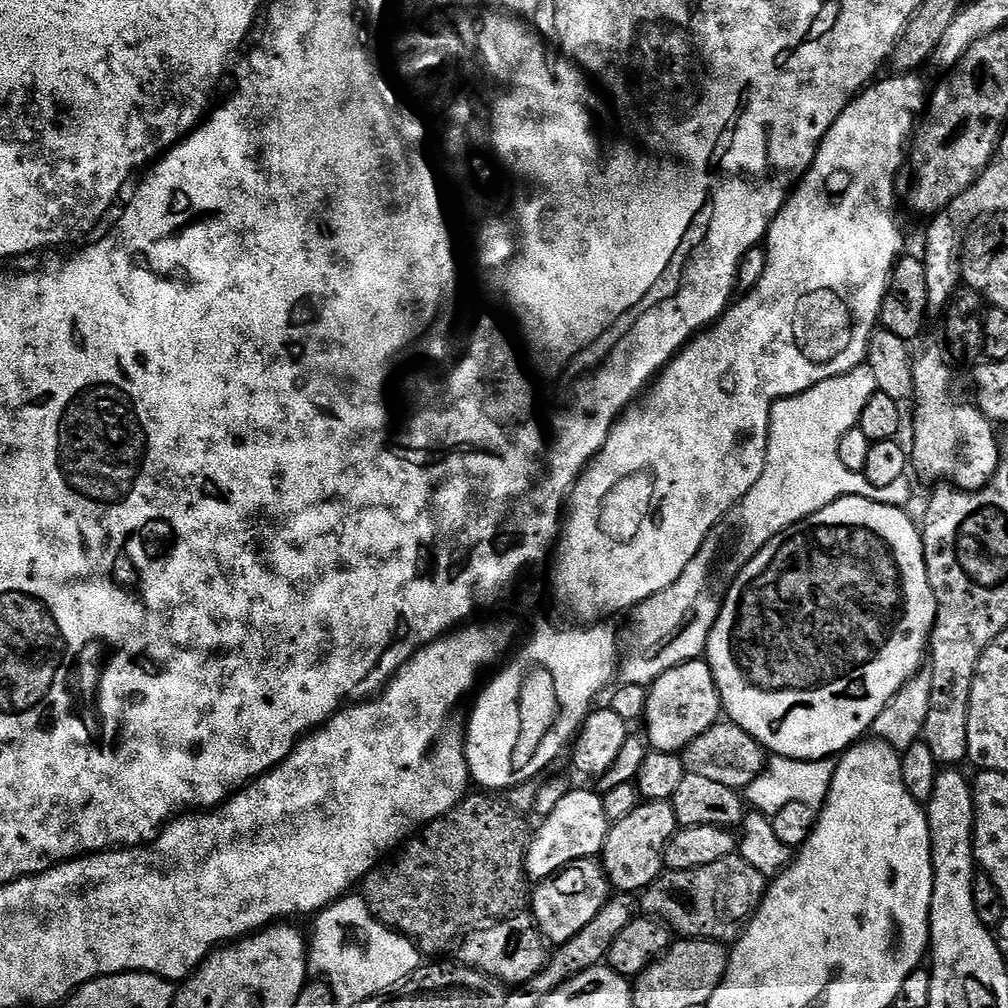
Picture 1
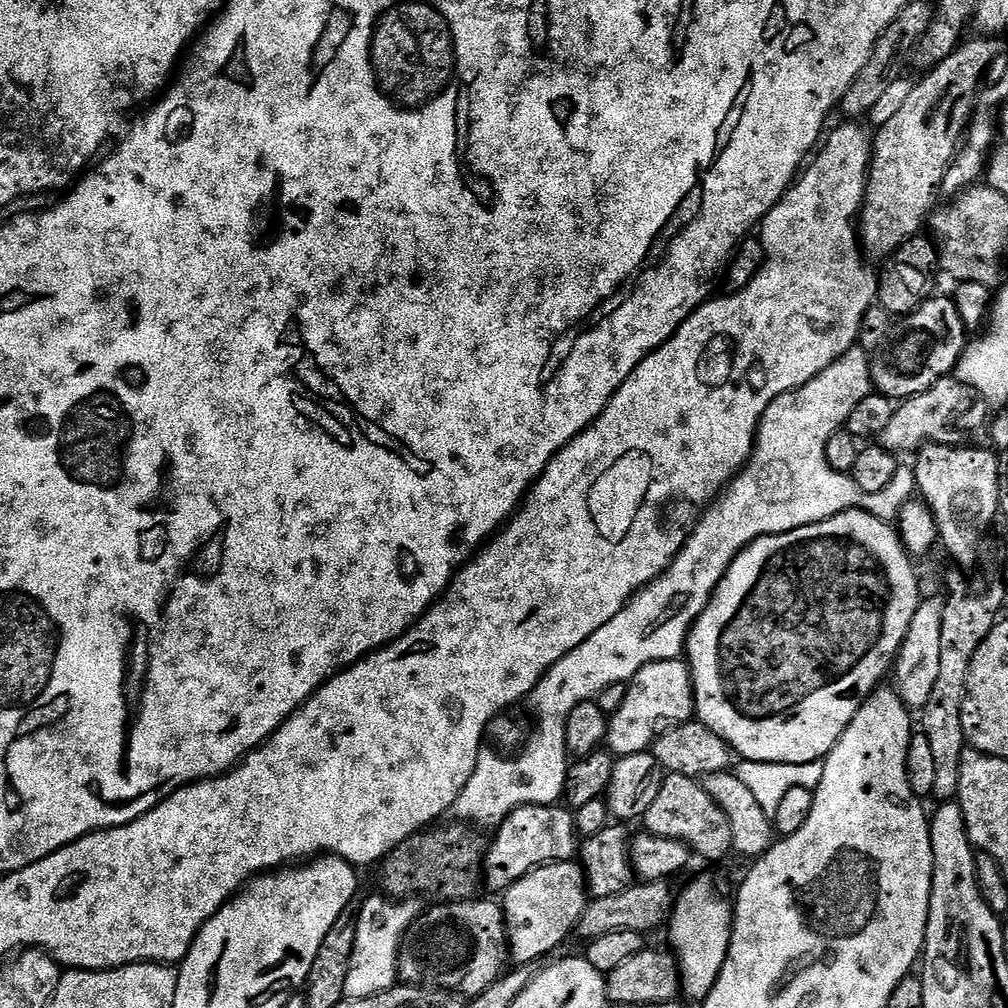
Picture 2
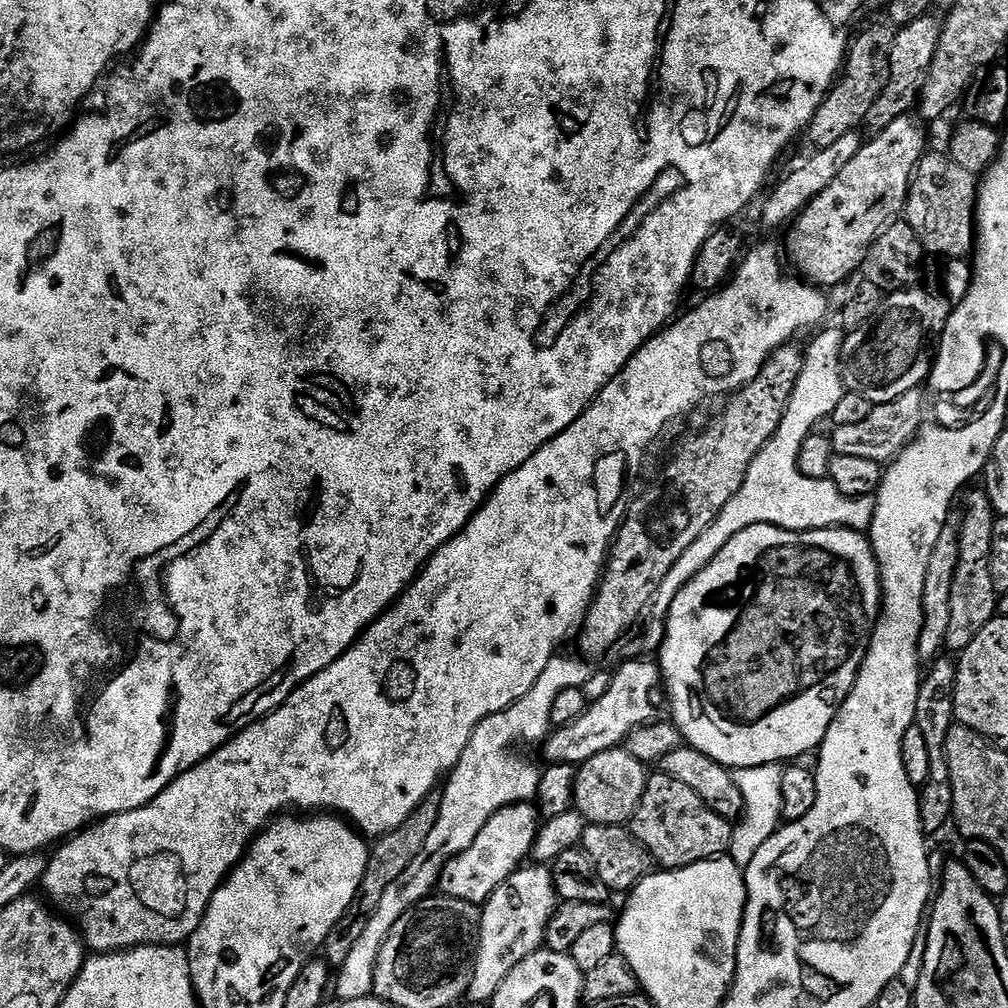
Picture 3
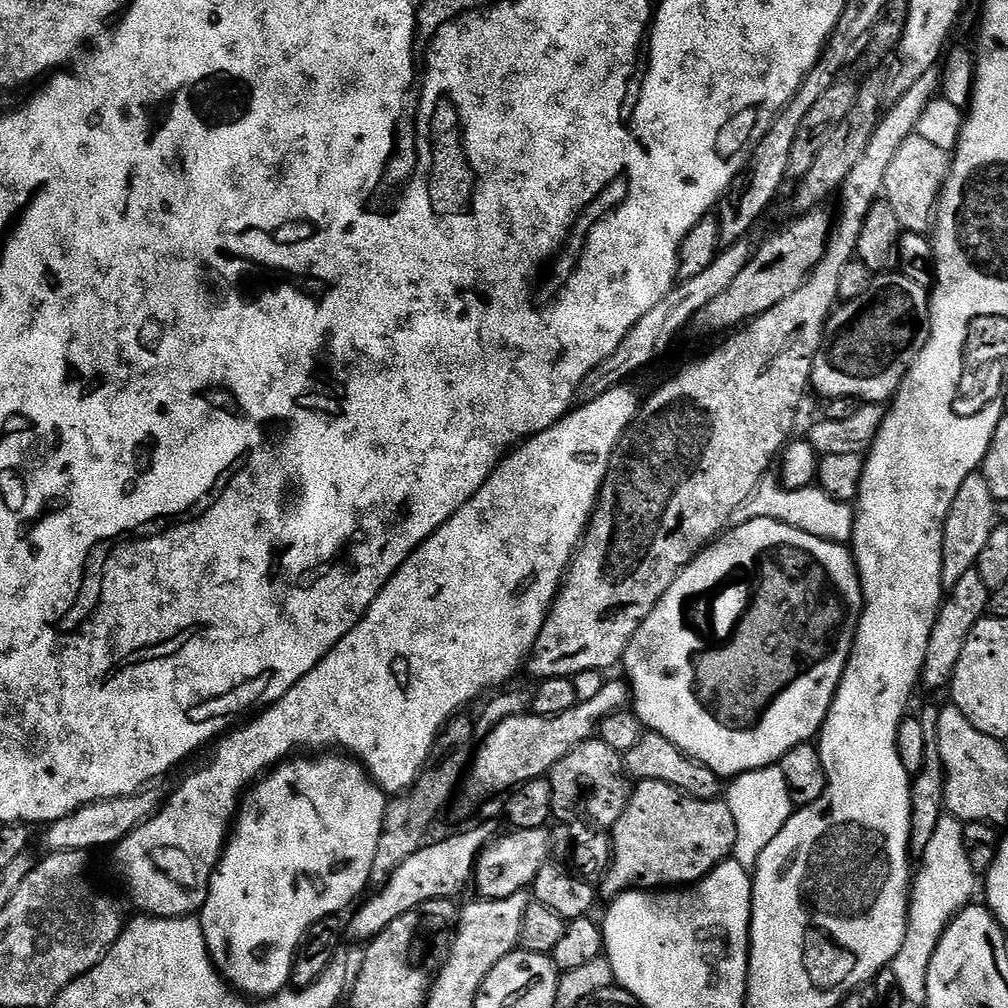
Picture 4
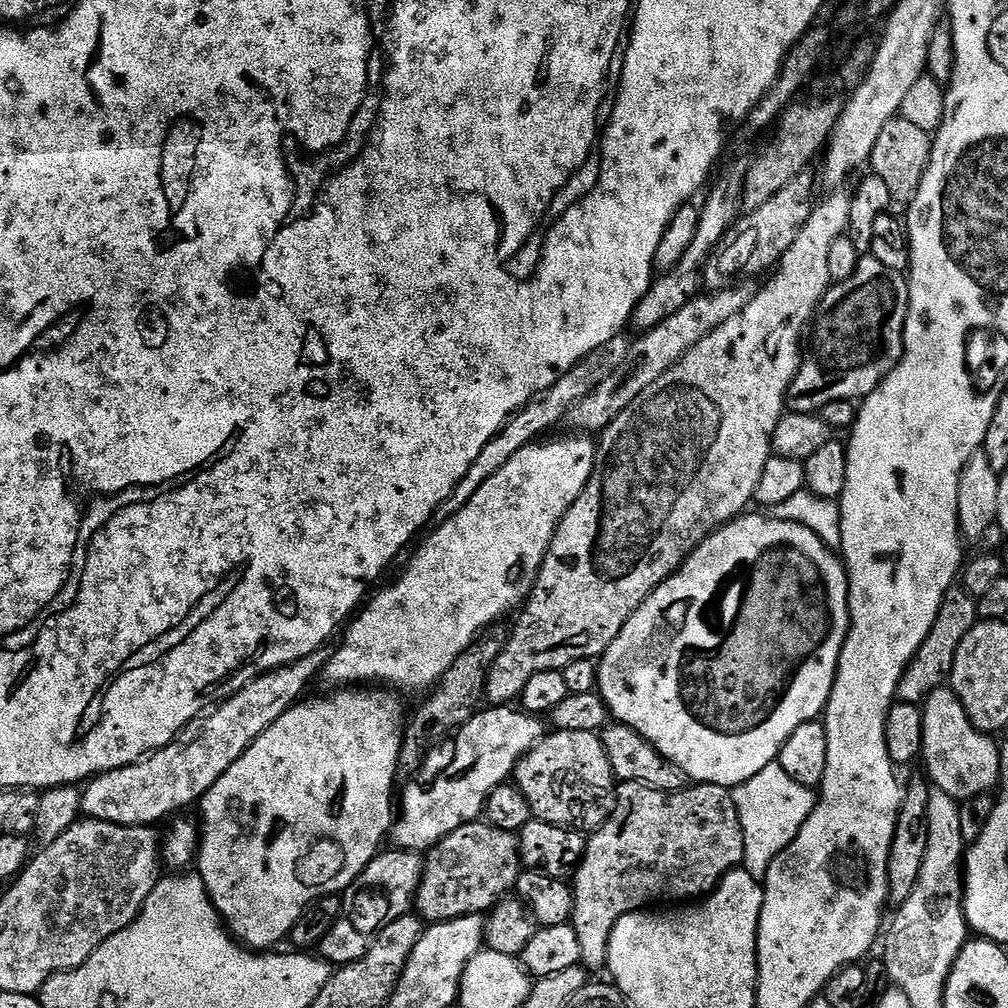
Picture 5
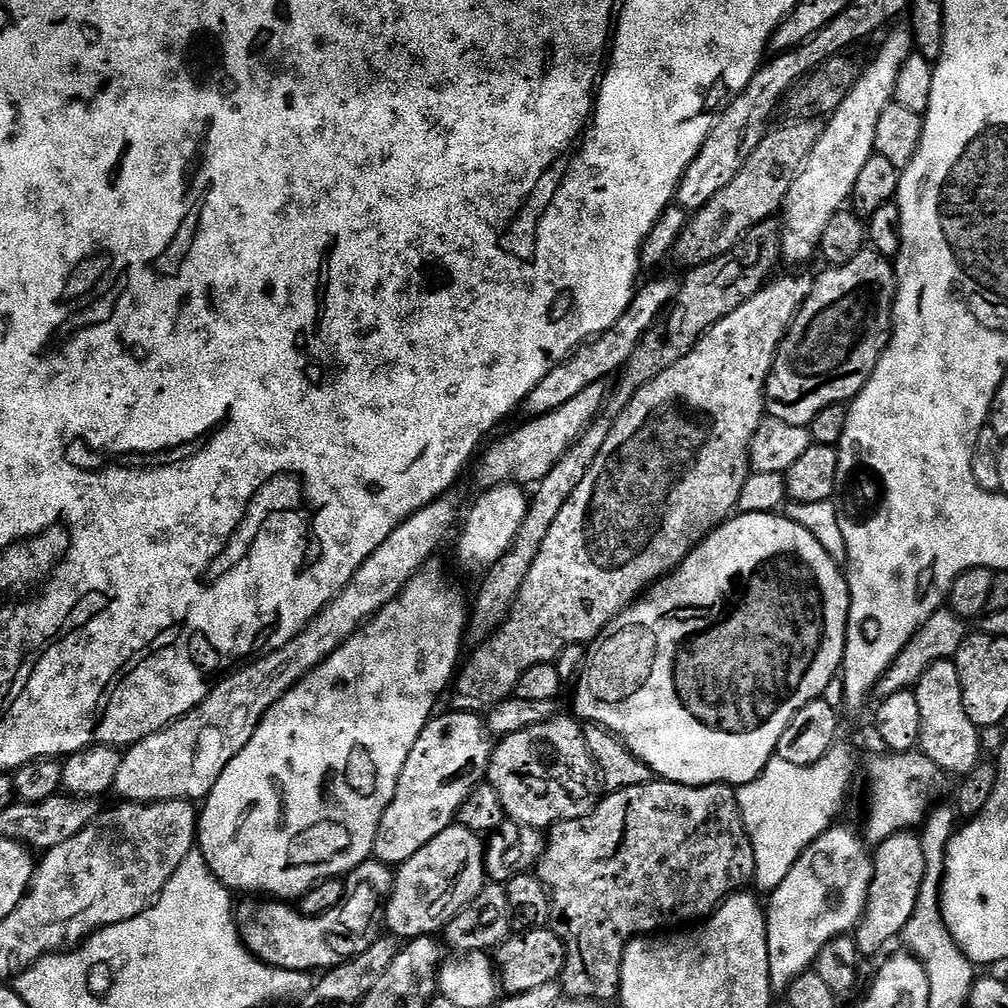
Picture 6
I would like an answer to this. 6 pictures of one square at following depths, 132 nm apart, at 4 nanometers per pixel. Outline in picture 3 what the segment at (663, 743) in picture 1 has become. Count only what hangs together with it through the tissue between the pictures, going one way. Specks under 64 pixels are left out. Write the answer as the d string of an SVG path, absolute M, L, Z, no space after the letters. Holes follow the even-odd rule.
M640 659L644 660L628 660L620 669L615 669L612 672L610 690L606 690L606 694L602 698L591 701L588 709L575 722L566 725L565 728L556 728L549 735L548 739L542 745L542 751L544 751L546 758L545 761L548 764L574 764L577 766L584 764L590 758L594 758L594 754L602 754L602 750L621 747L635 728L657 719L656 703L662 700L662 677L660 669L653 661L652 664L648 661L651 659Z

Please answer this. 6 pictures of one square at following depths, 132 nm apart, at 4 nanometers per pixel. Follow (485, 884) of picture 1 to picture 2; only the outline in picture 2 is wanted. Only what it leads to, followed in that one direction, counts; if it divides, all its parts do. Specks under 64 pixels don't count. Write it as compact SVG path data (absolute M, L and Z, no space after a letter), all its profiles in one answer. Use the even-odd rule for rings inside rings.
M451 822L445 828L440 828L441 826L432 826L423 832L416 832L410 838L406 838L406 842L402 842L396 847L394 851L389 854L389 856L384 857L382 863L379 865L378 871L380 871L380 884L385 888L383 891L387 893L389 897L392 898L427 898L426 896L436 896L432 898L439 898L444 902L451 902L454 900L470 900L477 895L476 892L479 888L482 888L482 869L484 866L484 858L486 855L486 840L483 840L479 836L477 829L475 827L469 826L464 822Z

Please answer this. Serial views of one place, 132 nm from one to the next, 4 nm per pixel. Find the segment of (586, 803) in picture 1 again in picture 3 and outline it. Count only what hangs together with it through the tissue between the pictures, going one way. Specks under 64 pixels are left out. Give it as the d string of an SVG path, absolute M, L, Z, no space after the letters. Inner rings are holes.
M531 803L511 804L498 810L498 814L494 814L494 818L482 826L482 834L478 834L474 846L470 846L470 850L457 852L455 858L444 865L439 891L445 896L462 898L471 904L483 906L494 890L508 883L513 872L531 857L541 827L542 817Z

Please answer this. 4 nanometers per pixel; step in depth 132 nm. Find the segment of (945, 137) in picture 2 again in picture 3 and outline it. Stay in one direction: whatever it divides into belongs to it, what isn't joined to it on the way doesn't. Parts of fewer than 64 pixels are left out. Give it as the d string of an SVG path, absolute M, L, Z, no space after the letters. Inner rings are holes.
M911 115L898 118L890 122L886 130L875 133L869 144L868 141L861 143L858 154L854 154L854 158L846 162L846 167L838 173L838 178L834 178L834 182L830 182L830 186L826 186L822 194L812 199L787 229L787 232L789 231L788 248L786 244L787 259L790 264L792 259L793 266L797 268L795 271L807 283L829 290L828 288L834 287L835 284L843 285L851 280L863 269L864 259L872 243L903 213L904 204L908 200L908 187L912 184L912 175L915 174L921 158L926 155L924 132L919 128L921 125L912 119Z

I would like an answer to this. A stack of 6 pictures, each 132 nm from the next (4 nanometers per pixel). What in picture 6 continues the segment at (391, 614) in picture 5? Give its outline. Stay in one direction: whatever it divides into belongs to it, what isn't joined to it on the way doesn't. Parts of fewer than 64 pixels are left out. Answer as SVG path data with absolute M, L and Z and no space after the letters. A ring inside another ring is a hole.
M503 484L497 488L489 488L484 496L472 508L468 521L459 529L460 541L456 544L456 556L464 568L480 568L487 570L492 564L508 552L508 547L514 542L518 534L518 526L526 518L529 497L524 496L525 489L514 484Z

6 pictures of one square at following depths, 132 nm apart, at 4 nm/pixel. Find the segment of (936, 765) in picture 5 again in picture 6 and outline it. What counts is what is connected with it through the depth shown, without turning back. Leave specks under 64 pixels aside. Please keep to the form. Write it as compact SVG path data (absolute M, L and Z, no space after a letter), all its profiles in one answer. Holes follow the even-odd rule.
M955 659L934 662L934 666L922 674L914 691L922 714L919 751L929 756L946 774L953 772L956 778L963 778L980 763L982 745L980 729L970 722L970 714L966 714L966 706L962 706L962 682L958 678Z

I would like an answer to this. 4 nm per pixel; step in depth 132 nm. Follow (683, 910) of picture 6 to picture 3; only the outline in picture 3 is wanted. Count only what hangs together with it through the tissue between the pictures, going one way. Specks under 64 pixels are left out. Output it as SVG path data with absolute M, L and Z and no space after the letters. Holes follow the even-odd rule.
M659 770L649 775L642 802L630 821L632 835L644 843L653 861L664 870L685 868L725 855L732 841L733 827L733 821L710 810L686 782L678 782L678 778L670 778Z

